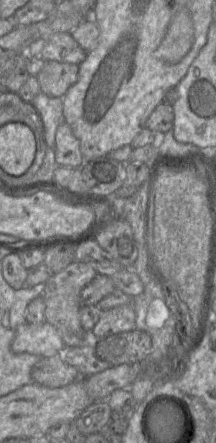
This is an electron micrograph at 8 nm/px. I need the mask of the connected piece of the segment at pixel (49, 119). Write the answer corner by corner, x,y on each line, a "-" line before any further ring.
39,93
33,101
28,100
36,109
38,119
44,126
44,139
47,146
55,148
56,131
60,124
64,123
63,98
49,97

